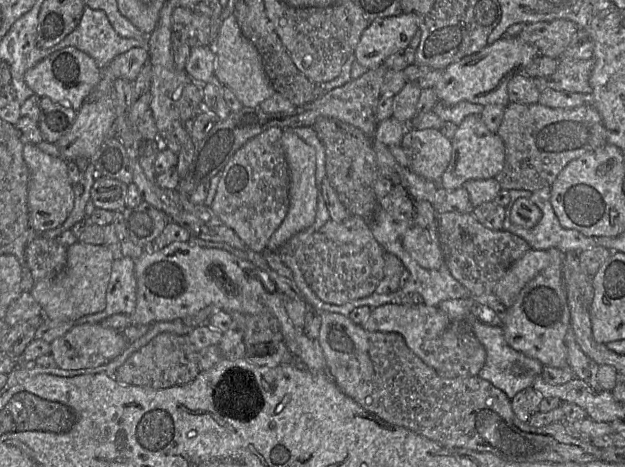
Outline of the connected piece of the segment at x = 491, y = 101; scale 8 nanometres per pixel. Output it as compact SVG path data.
M503 37L477 53L452 63L444 70L441 79L433 88L438 100L449 106L468 101L483 106L498 105L506 108L510 104L509 81L517 73L523 73L523 69L538 56L541 55L534 45L526 43L518 37Z

